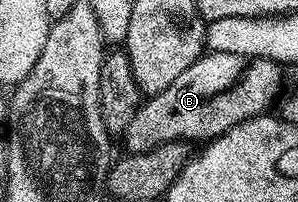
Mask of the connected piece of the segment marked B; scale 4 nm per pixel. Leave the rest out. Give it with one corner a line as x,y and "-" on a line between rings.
209,51
203,53
179,77
175,77
172,85
167,85
163,93
148,96
138,106
137,111
129,118
129,124
123,136
125,151
130,155
147,153
167,142
181,140
194,141
193,139
218,139
227,129
239,125
243,121
253,119
256,115
264,115
269,107
278,102
281,91
282,68
272,59
250,59
247,55
235,55
222,51

